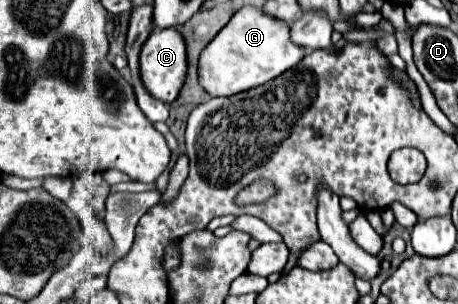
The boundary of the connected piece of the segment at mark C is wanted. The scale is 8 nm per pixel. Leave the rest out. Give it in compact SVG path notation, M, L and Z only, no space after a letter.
M175 27L153 31L141 49L139 67L141 67L143 85L147 87L147 91L153 97L161 99L163 103L173 103L179 97L179 91L183 89L185 77L187 77L187 43L183 35Z

